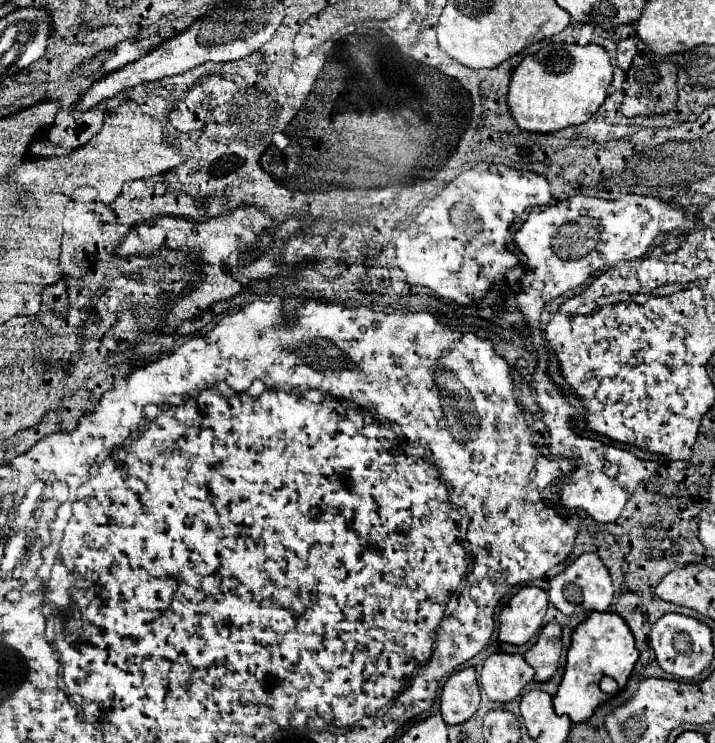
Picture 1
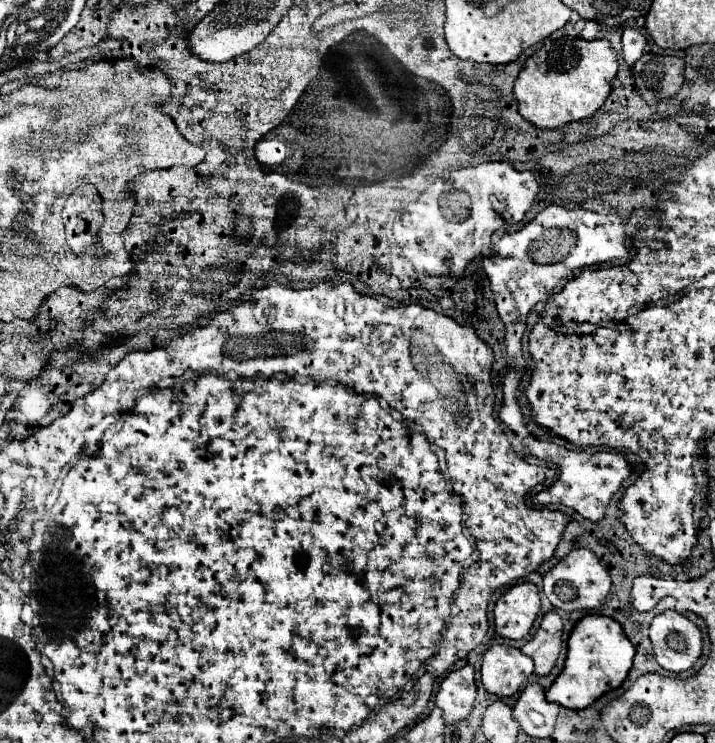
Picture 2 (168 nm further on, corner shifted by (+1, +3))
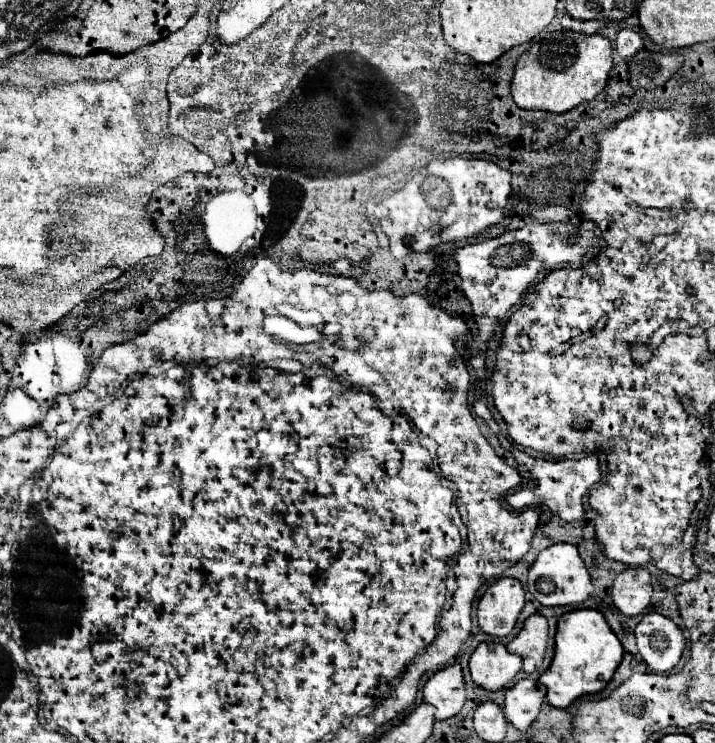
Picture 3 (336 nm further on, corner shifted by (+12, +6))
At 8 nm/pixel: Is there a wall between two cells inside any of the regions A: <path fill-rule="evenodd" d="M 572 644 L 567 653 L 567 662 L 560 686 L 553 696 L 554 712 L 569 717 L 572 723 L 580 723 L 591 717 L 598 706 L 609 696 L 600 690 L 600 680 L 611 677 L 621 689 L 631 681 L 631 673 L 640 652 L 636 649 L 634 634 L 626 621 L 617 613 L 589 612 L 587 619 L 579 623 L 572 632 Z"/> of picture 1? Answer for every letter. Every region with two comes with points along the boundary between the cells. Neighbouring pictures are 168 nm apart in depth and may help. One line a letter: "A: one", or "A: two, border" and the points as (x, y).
A: one

